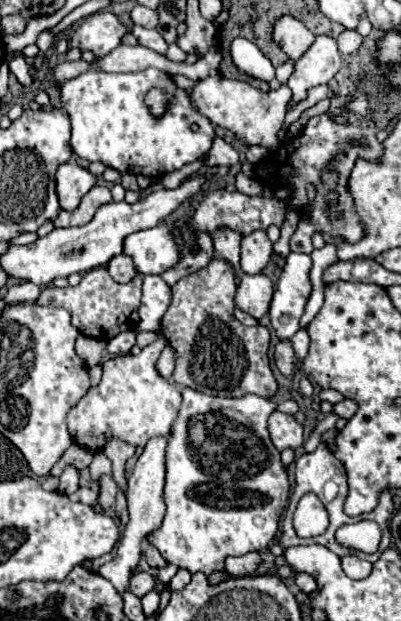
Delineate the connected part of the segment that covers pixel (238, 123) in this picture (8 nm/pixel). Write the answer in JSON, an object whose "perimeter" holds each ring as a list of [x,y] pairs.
{"perimeter":[[[218,75],[218,77],[206,77],[194,85],[192,105],[204,117],[208,117],[214,125],[220,125],[220,127],[232,131],[246,145],[264,145],[264,147],[268,147],[270,155],[274,155],[282,147],[282,141],[278,139],[278,131],[282,129],[282,121],[284,121],[286,105],[288,105],[290,97],[292,97],[292,93],[288,91],[286,85],[278,87],[276,91],[264,93],[244,81],[222,79]]]}

